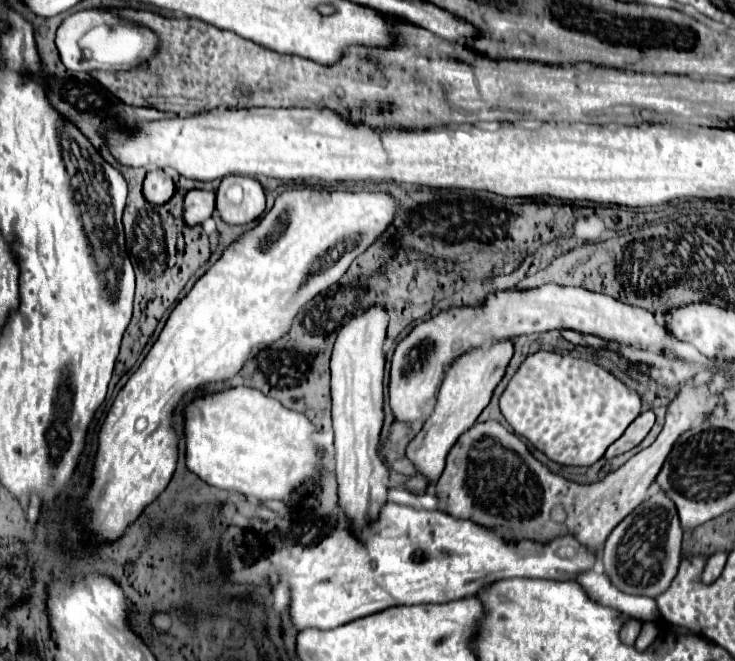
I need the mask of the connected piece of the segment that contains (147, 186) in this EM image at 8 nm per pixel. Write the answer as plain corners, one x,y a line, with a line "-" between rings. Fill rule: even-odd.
160,170
148,172
144,180
144,198
150,204
166,204
174,196
174,182
166,178

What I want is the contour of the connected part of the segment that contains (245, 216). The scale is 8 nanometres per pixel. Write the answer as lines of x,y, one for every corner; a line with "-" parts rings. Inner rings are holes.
226,176
216,190
216,210
226,224
248,224
264,212
264,190
248,176

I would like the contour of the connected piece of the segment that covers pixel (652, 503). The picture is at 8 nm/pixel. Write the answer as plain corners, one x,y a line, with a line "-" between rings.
658,492
612,530
602,554
604,572
618,590
654,598
658,592
664,592
676,576
680,564
680,540
682,526
674,502
664,492

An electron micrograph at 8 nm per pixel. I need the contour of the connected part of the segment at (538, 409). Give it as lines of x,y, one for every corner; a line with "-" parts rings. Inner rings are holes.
536,352
528,356
500,396
500,410
514,432
528,438
550,460
564,466
590,466
600,460
606,448
618,440
630,422
640,414
640,406
642,402
636,390
622,384
604,368
588,360
560,356
554,352

